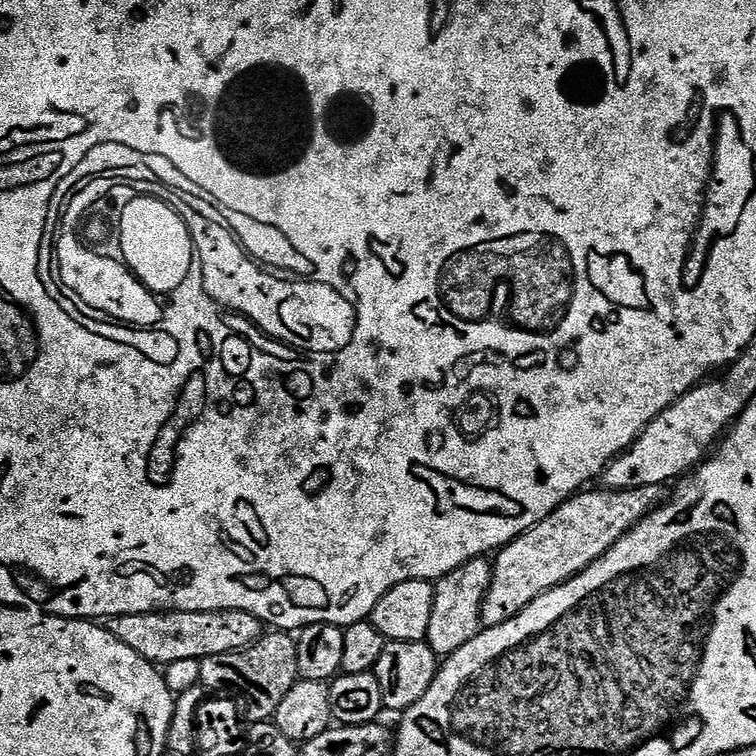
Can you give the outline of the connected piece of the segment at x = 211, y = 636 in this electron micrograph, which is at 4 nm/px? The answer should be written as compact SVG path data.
M147 612L146 614L122 614L121 616L107 617L106 627L118 642L126 642L130 650L142 654L151 664L163 666L170 662L183 662L185 658L195 660L205 660L214 654L226 654L227 652L237 652L243 648L248 648L252 644L257 644L261 636L265 635L265 625L261 624L254 614L245 612Z

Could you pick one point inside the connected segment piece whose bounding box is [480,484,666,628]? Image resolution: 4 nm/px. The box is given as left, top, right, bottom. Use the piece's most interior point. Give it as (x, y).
(577, 533)

